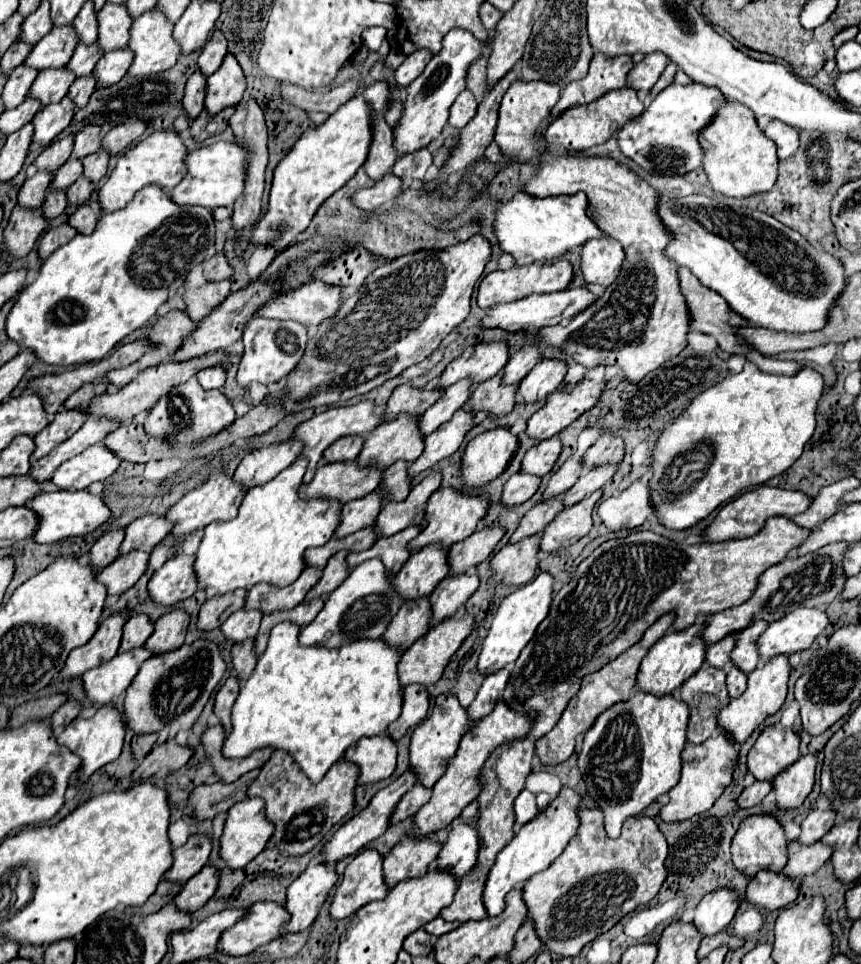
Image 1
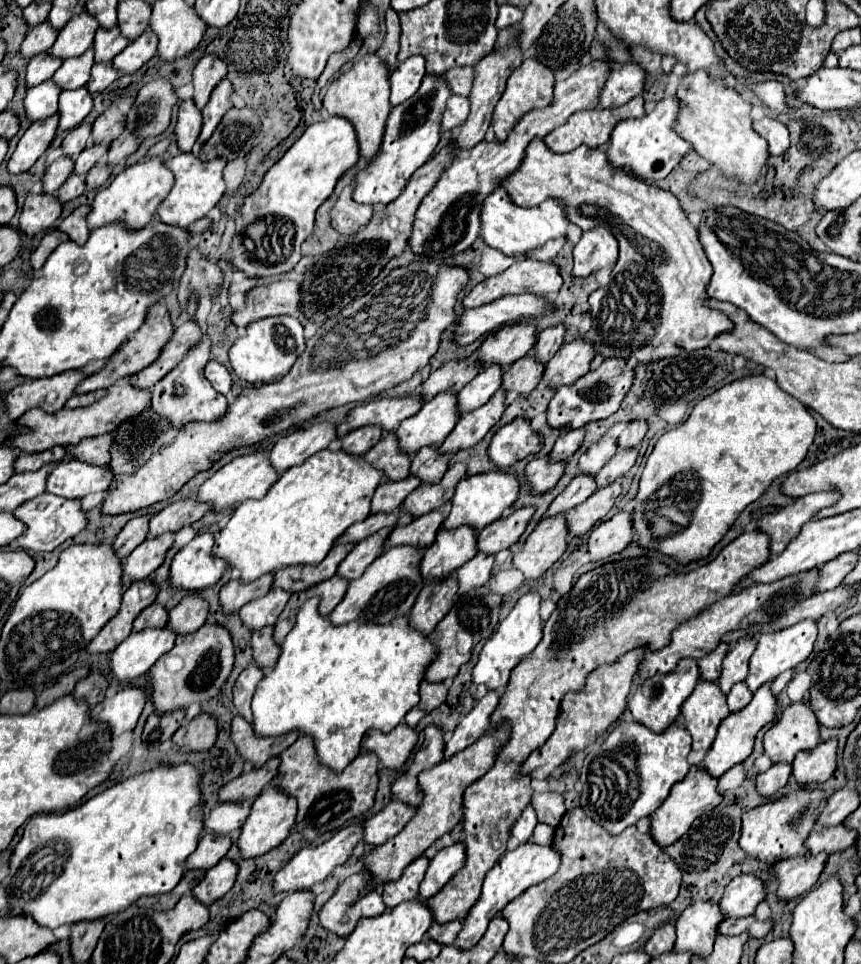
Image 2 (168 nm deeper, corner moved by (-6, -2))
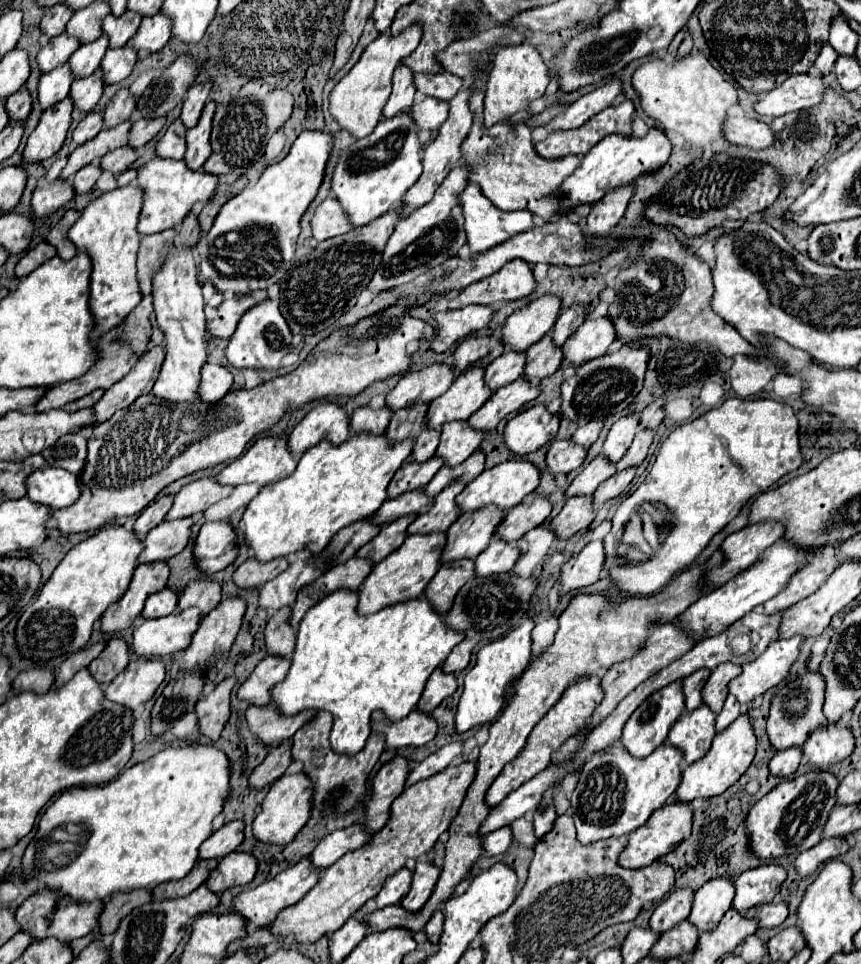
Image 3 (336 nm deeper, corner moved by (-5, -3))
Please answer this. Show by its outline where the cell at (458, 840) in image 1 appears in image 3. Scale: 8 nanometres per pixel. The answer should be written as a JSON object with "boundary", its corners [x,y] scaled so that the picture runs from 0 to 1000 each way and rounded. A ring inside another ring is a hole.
{"boundary":[[[488,891],[485,897],[483,897],[483,901],[481,901],[479,922],[476,922],[476,926],[467,933],[465,939],[467,939],[474,947],[488,945],[490,939],[499,933],[509,908],[511,908],[511,901],[509,901],[504,895]]]}

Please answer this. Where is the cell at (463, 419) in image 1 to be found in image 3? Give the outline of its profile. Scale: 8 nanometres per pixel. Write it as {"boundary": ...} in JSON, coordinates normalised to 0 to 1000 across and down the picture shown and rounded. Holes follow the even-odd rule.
{"boundary":[[[609,389],[592,399],[581,401],[567,418],[562,418],[548,433],[546,439],[553,445],[569,447],[574,445],[588,430],[602,426],[609,418],[620,416],[627,410],[627,399],[618,399]]]}

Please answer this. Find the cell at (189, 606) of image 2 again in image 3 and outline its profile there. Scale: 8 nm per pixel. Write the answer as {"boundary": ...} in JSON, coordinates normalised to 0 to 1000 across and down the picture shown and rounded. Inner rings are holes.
{"boundary":[[[225,601],[225,603],[221,603],[214,609],[214,613],[207,621],[209,632],[232,630],[235,638],[246,634],[253,626],[256,626],[256,605],[246,603],[246,601]]]}

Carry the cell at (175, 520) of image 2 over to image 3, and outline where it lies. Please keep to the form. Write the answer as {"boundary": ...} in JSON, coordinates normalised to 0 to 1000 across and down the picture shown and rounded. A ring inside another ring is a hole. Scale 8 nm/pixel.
{"boundary":[[[251,495],[228,497],[221,503],[216,503],[216,505],[209,507],[209,511],[204,513],[202,524],[200,524],[197,532],[193,534],[193,538],[209,538],[209,536],[237,532],[251,520],[262,518],[269,511],[269,507],[272,505],[256,503],[251,499]]]}

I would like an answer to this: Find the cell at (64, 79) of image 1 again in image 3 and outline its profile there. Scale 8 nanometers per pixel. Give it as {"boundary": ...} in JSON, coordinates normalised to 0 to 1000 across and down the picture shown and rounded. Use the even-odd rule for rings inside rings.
{"boundary":[[[118,36],[107,45],[95,45],[91,53],[79,61],[86,80],[93,82],[98,78],[105,78],[116,67],[123,51],[125,51],[125,36]]]}

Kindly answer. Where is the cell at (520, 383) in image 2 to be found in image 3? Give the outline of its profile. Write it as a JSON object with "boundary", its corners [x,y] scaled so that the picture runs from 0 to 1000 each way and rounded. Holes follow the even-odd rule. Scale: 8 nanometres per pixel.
{"boundary":[[[634,345],[627,354],[623,354],[613,364],[613,377],[609,383],[611,393],[625,395],[646,387],[655,374],[653,360],[648,360],[641,352],[641,345]]]}

